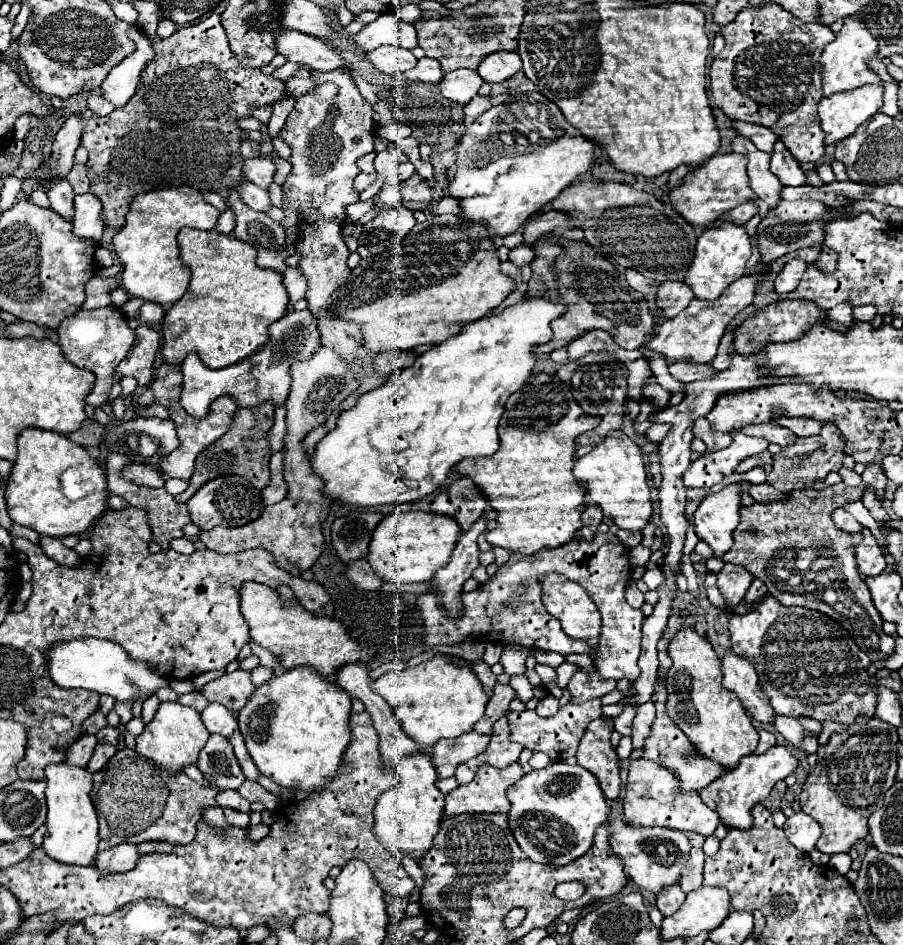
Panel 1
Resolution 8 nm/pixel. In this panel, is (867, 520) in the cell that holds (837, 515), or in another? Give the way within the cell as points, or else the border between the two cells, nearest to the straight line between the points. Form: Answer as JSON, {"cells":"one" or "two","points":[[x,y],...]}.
{"cells":"two","points":[[844,507],[863,527]]}

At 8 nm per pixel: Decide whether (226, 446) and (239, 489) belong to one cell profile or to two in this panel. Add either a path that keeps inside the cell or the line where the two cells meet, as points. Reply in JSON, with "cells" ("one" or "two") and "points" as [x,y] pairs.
{"cells":"two","points":[[187,503],[206,482],[210,482],[210,480],[220,476],[243,476],[254,485],[254,488],[262,491]]}

